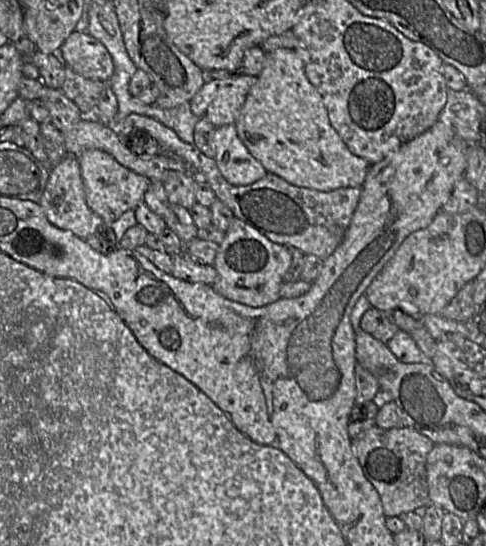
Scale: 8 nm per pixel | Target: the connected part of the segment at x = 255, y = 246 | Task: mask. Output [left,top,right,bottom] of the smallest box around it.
[212,217,290,307]

